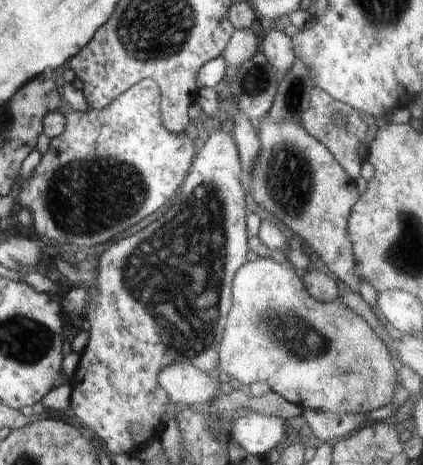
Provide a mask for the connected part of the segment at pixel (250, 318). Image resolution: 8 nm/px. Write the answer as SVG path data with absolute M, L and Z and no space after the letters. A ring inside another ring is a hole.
M276 257L271 259L260 258L255 262L246 262L235 275L233 281L233 307L227 317L227 327L221 339L219 347L219 362L217 372L225 372L232 379L241 382L242 389L247 389L252 382L257 379L263 382L267 381L269 388L278 395L281 395L286 401L303 407L303 411L363 411L363 414L369 414L388 403L392 403L395 392L398 390L398 379L400 371L398 363L394 359L391 349L380 339L380 336L372 329L370 323L358 312L355 312L342 297L337 297L331 302L319 302L315 300L304 287L301 273L293 265L287 262L279 262Z

